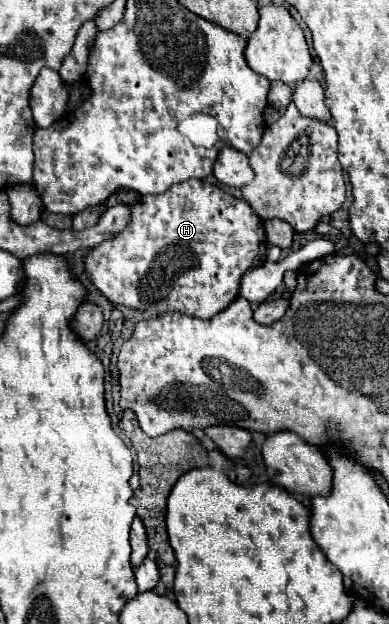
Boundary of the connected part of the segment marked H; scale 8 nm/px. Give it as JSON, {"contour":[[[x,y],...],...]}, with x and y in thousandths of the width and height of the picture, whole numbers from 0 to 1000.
{"contour":[[[486,287],[476,293],[445,296],[434,300],[424,309],[414,313],[378,313],[362,316],[357,325],[342,329],[342,341],[337,341],[337,357],[321,364],[321,370],[260,393],[249,393],[229,409],[224,409],[224,438],[234,444],[234,450],[244,454],[244,460],[290,486],[290,489],[316,489],[332,495],[352,495],[352,498],[378,498],[393,508],[414,505],[414,502],[476,502],[486,508],[512,508],[512,511],[537,511],[548,505],[558,505],[563,498],[573,498],[578,492],[589,492],[589,486],[599,486],[614,476],[614,457],[620,457],[620,441],[630,441],[630,434],[666,428],[676,421],[676,409],[681,409],[681,370],[676,370],[676,357],[671,351],[645,338],[640,325],[630,325],[625,319],[609,319],[589,309],[578,309],[573,303],[563,303],[558,296],[542,293],[522,293],[512,287]]]}

